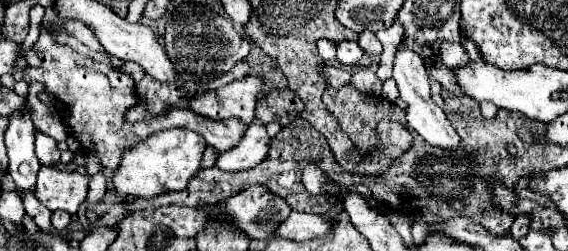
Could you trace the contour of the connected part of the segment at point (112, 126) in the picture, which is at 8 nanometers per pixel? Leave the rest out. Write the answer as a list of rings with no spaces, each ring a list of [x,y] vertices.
[[[41,29],[39,41],[33,45],[33,51],[39,55],[41,65],[39,67],[25,67],[25,81],[27,83],[41,83],[45,87],[45,93],[51,93],[61,103],[67,105],[67,127],[69,135],[73,135],[79,145],[95,155],[101,161],[101,167],[115,169],[119,165],[119,159],[127,147],[131,147],[135,141],[143,139],[145,135],[151,135],[161,129],[173,129],[173,127],[185,127],[195,133],[199,133],[207,145],[215,147],[219,153],[235,147],[239,139],[243,137],[243,131],[247,125],[239,123],[237,119],[227,121],[211,121],[207,117],[201,117],[193,113],[189,107],[173,107],[173,111],[165,111],[163,115],[147,117],[143,121],[129,123],[125,119],[127,111],[139,101],[135,95],[135,81],[115,69],[111,63],[97,63],[89,57],[79,55],[67,45],[61,45],[55,41],[53,35],[47,35],[47,31]]]

